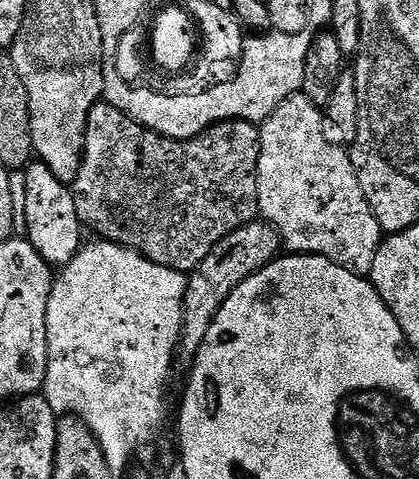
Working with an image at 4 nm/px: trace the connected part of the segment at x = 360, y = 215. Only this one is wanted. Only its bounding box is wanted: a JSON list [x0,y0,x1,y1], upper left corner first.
[257,92,377,272]

